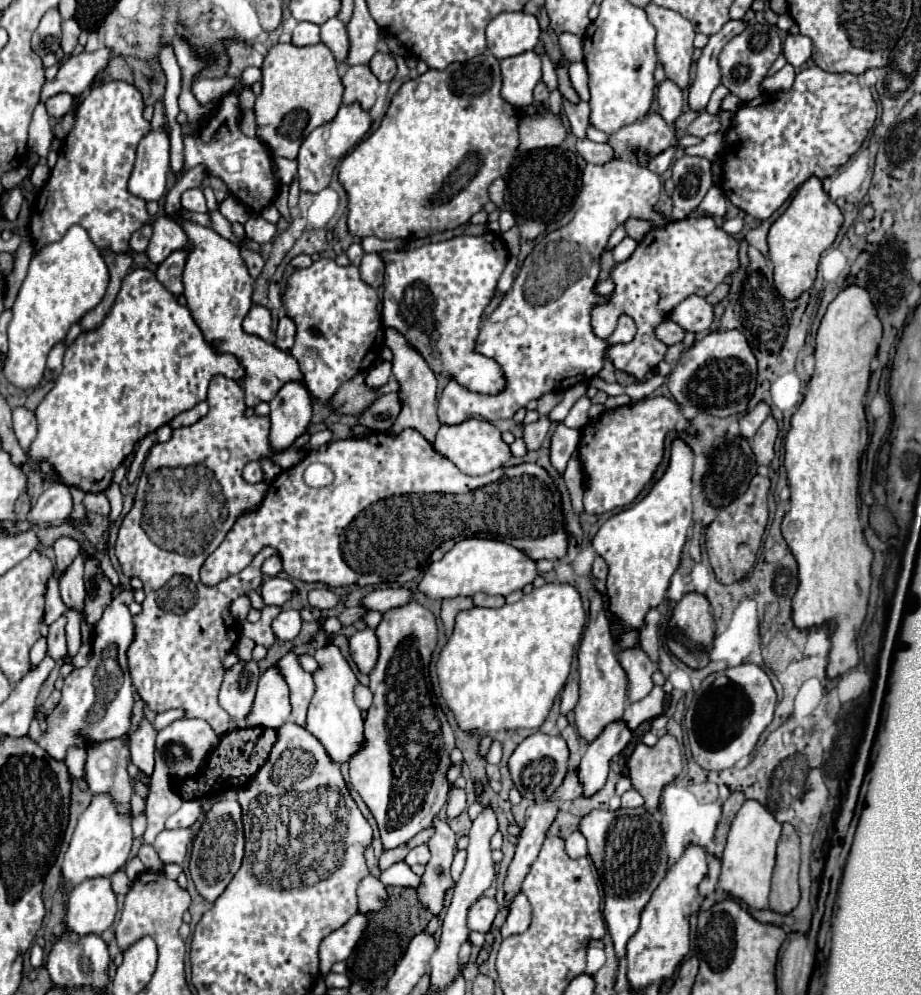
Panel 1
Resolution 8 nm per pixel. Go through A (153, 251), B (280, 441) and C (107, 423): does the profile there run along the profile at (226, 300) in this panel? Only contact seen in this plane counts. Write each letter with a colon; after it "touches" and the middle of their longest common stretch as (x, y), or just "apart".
A: touches (183, 228)
B: touches (283, 386)
C: touches (211, 345)

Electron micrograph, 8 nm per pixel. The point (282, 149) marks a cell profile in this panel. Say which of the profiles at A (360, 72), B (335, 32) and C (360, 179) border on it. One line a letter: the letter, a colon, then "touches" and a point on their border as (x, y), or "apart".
A: touches (342, 88)
B: touches (331, 53)
C: apart

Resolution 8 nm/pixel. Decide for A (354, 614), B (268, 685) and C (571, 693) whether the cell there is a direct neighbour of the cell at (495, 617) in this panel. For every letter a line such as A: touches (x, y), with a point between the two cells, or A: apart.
A: apart
B: apart
C: touches (564, 685)

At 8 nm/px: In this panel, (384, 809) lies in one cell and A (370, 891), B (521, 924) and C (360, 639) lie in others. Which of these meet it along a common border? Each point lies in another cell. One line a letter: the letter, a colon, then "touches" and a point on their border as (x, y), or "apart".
A: apart
B: apart
C: touches (378, 651)

